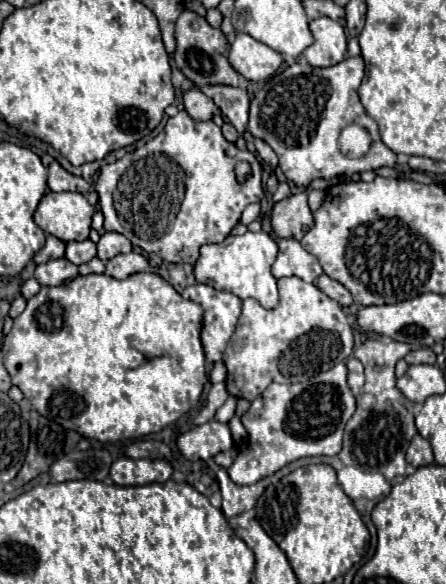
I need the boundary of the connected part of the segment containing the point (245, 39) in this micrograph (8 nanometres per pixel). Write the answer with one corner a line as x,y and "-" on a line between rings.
236,34
236,40
230,44
228,60
232,68
250,82
268,80
282,64
282,56
276,50
248,34

